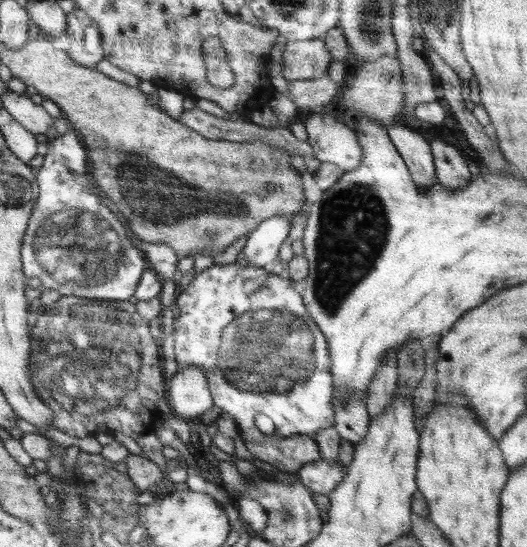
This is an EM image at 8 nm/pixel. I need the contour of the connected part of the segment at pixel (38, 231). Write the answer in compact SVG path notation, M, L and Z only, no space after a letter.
M70 128L64 134L59 134L54 140L48 140L48 151L44 163L38 172L39 197L34 205L34 216L30 217L30 233L26 233L26 245L22 245L21 261L26 261L26 281L38 278L42 284L41 290L55 289L61 297L86 297L87 300L126 301L135 294L142 273L146 270L145 259L141 251L134 247L136 242L122 223L100 203L98 195L84 189L90 185L86 177L88 171L88 154L82 141L76 139L78 133Z

